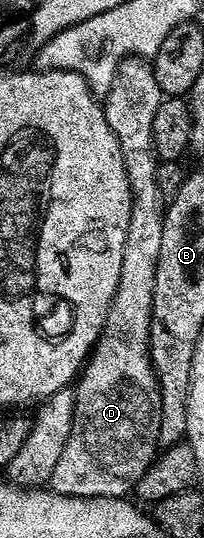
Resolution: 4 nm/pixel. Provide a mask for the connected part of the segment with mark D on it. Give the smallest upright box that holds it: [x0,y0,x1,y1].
[49,57,165,500]

